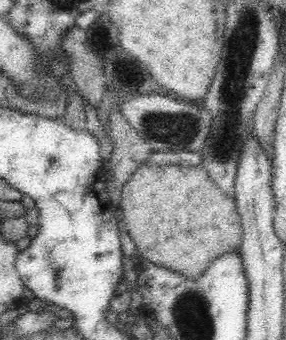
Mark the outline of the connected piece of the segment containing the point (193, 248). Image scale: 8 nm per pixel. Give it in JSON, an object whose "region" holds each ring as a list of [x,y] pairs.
{"region":[[[146,161],[130,174],[130,180],[124,184],[120,205],[123,212],[123,224],[136,246],[136,251],[140,253],[140,257],[143,257],[143,260],[148,261],[148,263],[164,267],[172,272],[182,273],[184,277],[188,276],[188,278],[198,279],[213,261],[216,261],[217,258],[227,254],[229,251],[234,251],[234,248],[241,246],[243,228],[234,199],[224,194],[217,187],[217,184],[208,176],[208,173],[205,172],[201,165],[183,166],[183,164],[164,164],[164,166],[160,166],[159,164],[147,164]]]}

